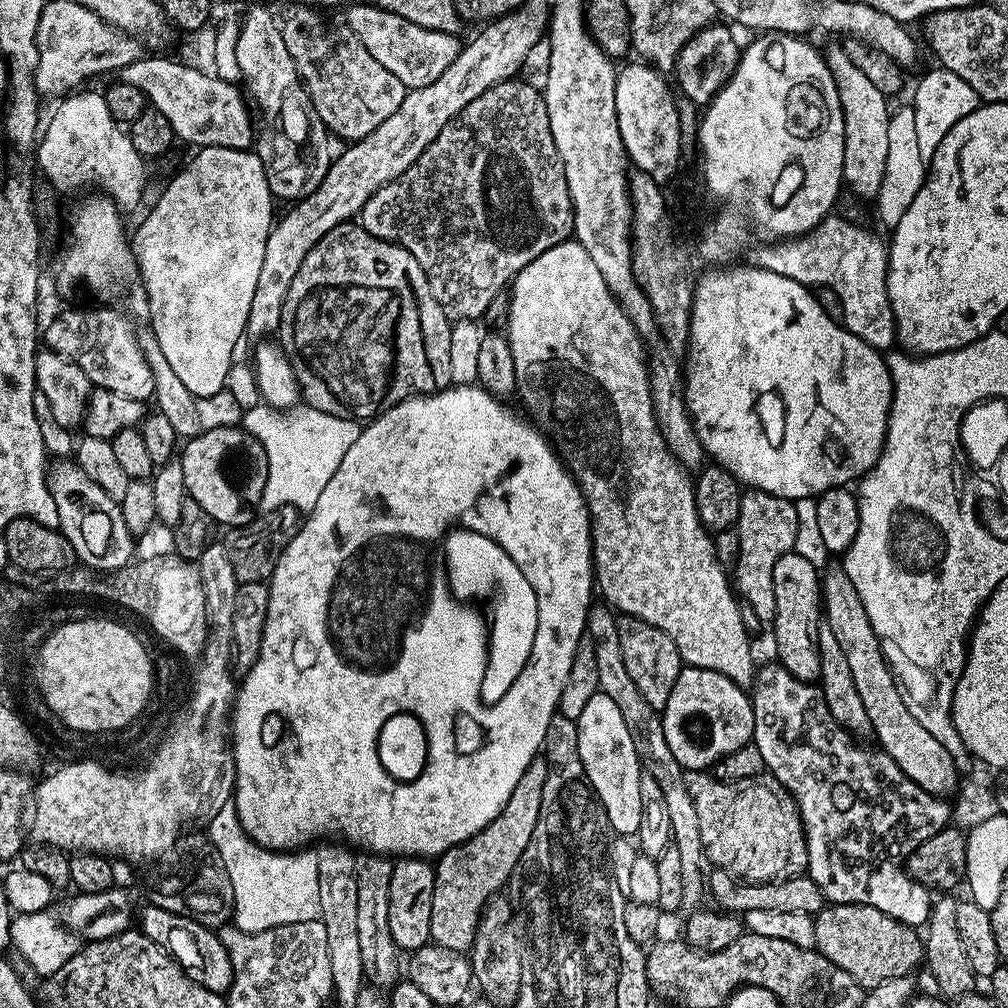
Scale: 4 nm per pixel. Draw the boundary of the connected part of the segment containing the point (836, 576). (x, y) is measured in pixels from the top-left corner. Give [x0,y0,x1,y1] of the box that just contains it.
[822,567,958,796]

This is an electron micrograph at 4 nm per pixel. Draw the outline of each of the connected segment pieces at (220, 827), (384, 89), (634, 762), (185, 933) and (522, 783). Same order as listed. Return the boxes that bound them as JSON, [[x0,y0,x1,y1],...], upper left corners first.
[[206,803,320,932],[279,4,405,142],[575,691,644,837],[138,906,232,993],[430,754,547,953]]

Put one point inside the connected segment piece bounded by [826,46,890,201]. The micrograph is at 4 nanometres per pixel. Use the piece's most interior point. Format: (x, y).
(866, 139)

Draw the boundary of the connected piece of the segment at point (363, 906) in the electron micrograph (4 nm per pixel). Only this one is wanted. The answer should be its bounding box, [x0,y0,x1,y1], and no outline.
[356,854,402,990]

